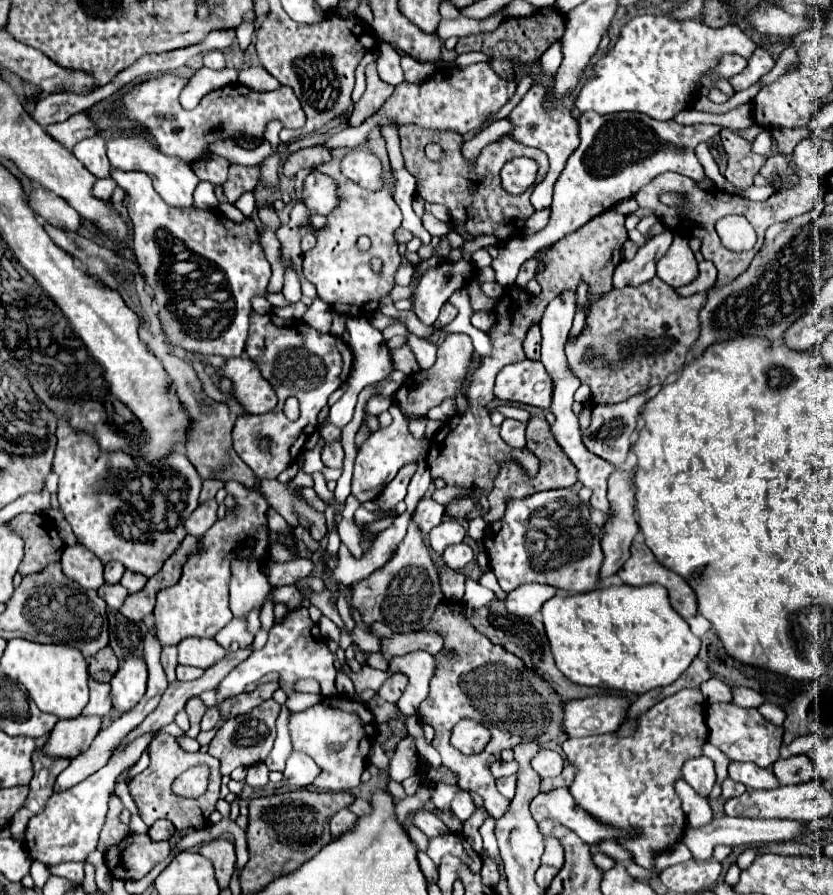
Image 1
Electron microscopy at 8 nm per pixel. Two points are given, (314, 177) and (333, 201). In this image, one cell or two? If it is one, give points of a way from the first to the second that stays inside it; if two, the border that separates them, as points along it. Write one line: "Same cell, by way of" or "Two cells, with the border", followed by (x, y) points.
Same cell, by way of (310, 188)

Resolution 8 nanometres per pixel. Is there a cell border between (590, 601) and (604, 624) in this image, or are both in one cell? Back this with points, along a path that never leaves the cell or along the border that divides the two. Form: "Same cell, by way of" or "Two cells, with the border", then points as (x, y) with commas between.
Same cell, by way of (593, 614)

